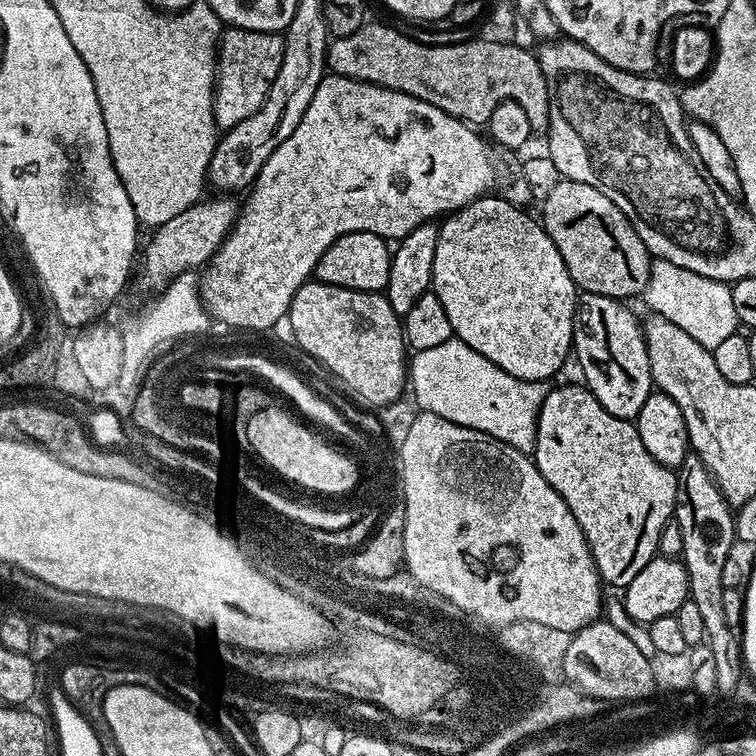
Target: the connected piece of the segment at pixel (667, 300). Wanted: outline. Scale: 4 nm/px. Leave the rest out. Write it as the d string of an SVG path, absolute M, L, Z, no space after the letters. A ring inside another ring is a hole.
M653 259L652 269L650 270L650 282L646 299L653 313L686 330L694 342L698 342L702 347L709 350L717 348L725 338L730 338L730 334L737 331L738 321L734 314L734 302L732 301L732 289L723 280L714 278L702 278L702 274L694 274L694 270L682 270L682 266L674 266L674 262Z

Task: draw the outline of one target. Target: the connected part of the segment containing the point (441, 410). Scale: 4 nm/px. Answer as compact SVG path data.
M455 338L415 353L410 360L410 396L412 392L417 409L458 422L458 426L470 426L470 430L482 430L520 452L533 451L536 419L549 391L545 381L514 378Z

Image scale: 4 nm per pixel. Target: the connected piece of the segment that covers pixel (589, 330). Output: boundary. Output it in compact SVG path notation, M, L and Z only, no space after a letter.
M583 293L576 309L576 325L572 331L574 360L584 371L583 383L602 402L614 418L635 421L642 402L654 390L650 374L650 354L644 337L641 317L635 316L622 300L602 294Z

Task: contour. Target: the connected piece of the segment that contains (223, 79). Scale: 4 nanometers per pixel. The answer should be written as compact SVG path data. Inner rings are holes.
M231 26L223 29L216 54L216 86L212 97L217 129L227 130L238 125L266 102L270 86L282 66L284 39L279 32L259 32Z

